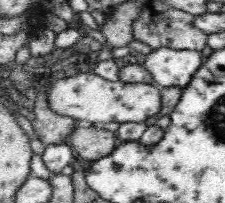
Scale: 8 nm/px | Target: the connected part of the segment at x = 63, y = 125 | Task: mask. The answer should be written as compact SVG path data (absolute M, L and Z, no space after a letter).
M45 86L41 87L32 111L33 131L43 146L61 145L68 141L78 123L71 117L61 116L49 109L43 95L45 95Z

